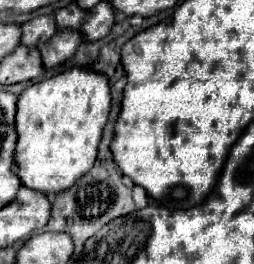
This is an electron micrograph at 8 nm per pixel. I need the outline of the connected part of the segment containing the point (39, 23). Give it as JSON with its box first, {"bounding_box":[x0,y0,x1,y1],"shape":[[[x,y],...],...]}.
{"bounding_box":[20,16,54,48],"shape":[[[38,16],[32,18],[30,22],[22,24],[22,38],[20,44],[28,46],[28,48],[38,48],[40,44],[44,44],[44,40],[50,40],[54,36],[54,28],[52,28],[52,16]]]}

